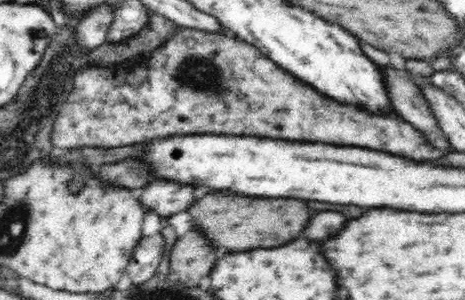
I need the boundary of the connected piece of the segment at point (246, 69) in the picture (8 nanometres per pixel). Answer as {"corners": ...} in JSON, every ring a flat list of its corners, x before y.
{"corners":[[177,26,170,39,143,57,109,66,89,65,77,71,73,89,53,121,50,139,55,151,68,153,70,148,75,146,117,148,175,135,235,136,241,132,249,132,249,136,261,136,261,138,325,142,337,146,363,146,371,150,383,150,385,142,385,152,409,160,431,160,443,156,441,150,431,148,427,140,401,118,377,120,369,116,381,116,381,114,371,114,370,110,365,112,322,95,311,85,303,83,282,69,252,44,230,34]]}

